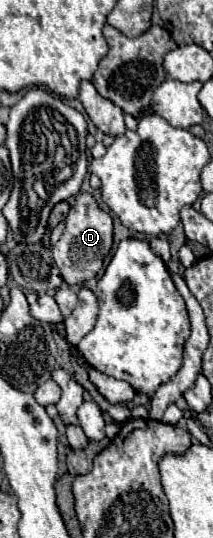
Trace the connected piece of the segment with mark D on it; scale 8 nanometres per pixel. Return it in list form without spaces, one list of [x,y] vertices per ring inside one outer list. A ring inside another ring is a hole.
[[[81,192],[65,218],[65,230],[59,242],[51,250],[63,280],[69,286],[81,286],[87,280],[95,278],[97,272],[103,268],[103,260],[107,258],[111,244],[113,244],[113,218],[99,208],[99,204],[89,192]]]

